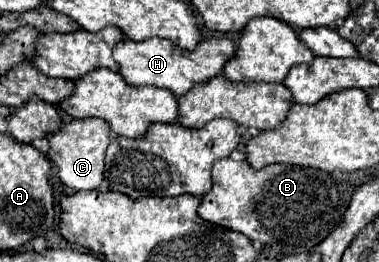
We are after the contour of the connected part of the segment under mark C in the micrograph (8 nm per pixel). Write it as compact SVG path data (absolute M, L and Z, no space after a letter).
M81 118L63 122L55 134L45 136L49 142L47 158L53 166L57 166L57 178L61 184L73 190L97 190L103 182L105 170L105 150L107 142L111 142L111 130L107 130L107 122L99 122L95 118Z

